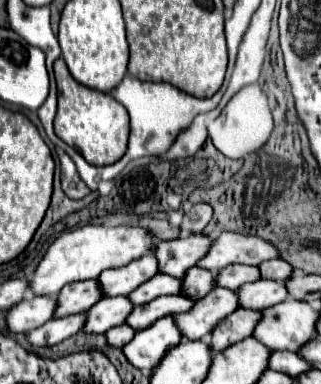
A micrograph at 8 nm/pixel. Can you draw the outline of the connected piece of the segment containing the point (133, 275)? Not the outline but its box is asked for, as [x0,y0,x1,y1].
[96,253,158,297]

